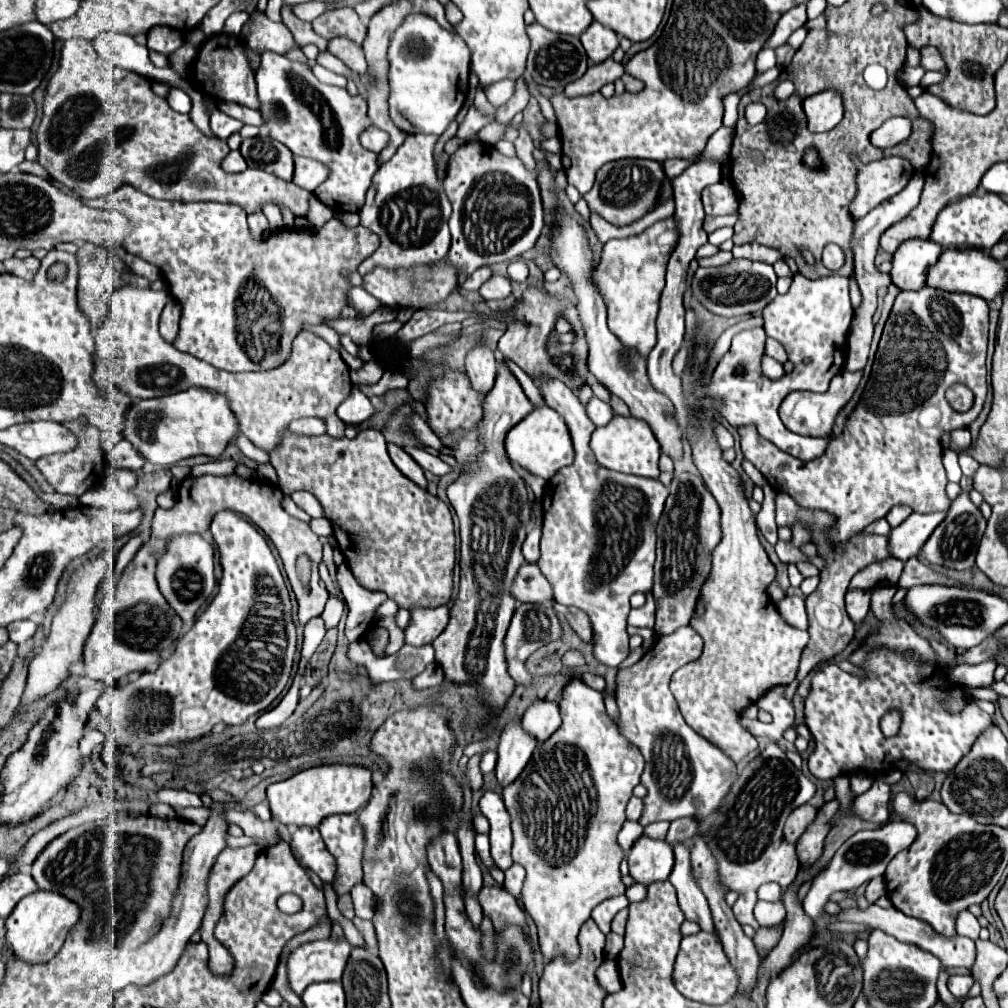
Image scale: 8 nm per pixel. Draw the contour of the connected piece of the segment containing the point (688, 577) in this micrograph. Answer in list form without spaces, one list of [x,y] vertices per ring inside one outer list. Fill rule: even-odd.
[[[684,472],[672,480],[670,496],[666,500],[666,508],[664,508],[662,518],[658,522],[656,534],[658,534],[658,546],[656,546],[654,586],[652,586],[652,594],[656,600],[656,626],[654,626],[654,630],[658,636],[668,636],[682,626],[690,626],[690,620],[692,620],[694,608],[696,608],[696,600],[698,600],[700,590],[712,570],[712,550],[720,542],[720,506],[698,476]]]

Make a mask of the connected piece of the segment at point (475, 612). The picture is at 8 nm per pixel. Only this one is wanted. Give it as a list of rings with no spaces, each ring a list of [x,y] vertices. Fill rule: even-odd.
[[[504,366],[498,370],[494,388],[484,398],[482,410],[482,420],[476,424],[482,452],[478,454],[474,468],[464,468],[456,482],[448,486],[448,500],[460,520],[460,592],[450,608],[448,626],[432,646],[446,680],[454,684],[476,684],[480,688],[480,700],[486,706],[488,716],[478,730],[488,736],[494,732],[496,720],[516,688],[516,682],[506,672],[502,640],[516,608],[508,586],[518,568],[526,562],[522,544],[530,528],[526,484],[508,462],[504,438],[512,426],[532,412],[532,404],[522,392],[516,376]]]

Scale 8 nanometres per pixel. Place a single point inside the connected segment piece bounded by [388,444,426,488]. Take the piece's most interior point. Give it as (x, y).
(404, 462)

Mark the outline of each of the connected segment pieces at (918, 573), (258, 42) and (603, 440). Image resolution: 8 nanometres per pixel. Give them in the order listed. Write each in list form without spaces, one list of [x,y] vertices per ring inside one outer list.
[[[910,558],[902,570],[902,576],[900,576],[900,582],[898,582],[898,588],[912,588],[916,584],[932,584],[932,582],[938,582],[938,584],[958,584],[954,580],[950,580],[948,576],[942,576],[938,572],[934,572],[930,566],[922,564],[918,558]]]
[[[260,10],[252,12],[250,24],[246,24],[242,30],[242,38],[258,54],[262,54],[266,50],[284,54],[294,46],[294,38],[292,38],[290,30],[282,22],[272,22]]]
[[[614,416],[606,426],[596,428],[592,434],[590,448],[598,460],[600,466],[624,474],[636,474],[636,476],[646,476],[646,478],[658,478],[660,468],[658,468],[658,458],[660,458],[660,444],[656,436],[652,434],[650,426],[634,416]]]

